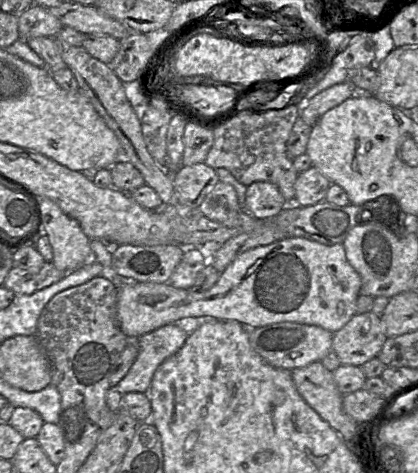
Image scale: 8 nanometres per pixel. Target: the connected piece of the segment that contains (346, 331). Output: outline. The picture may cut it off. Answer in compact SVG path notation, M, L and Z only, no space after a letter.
M372 311L356 313L341 329L333 333L332 350L341 364L361 366L377 357L387 338L381 316Z

